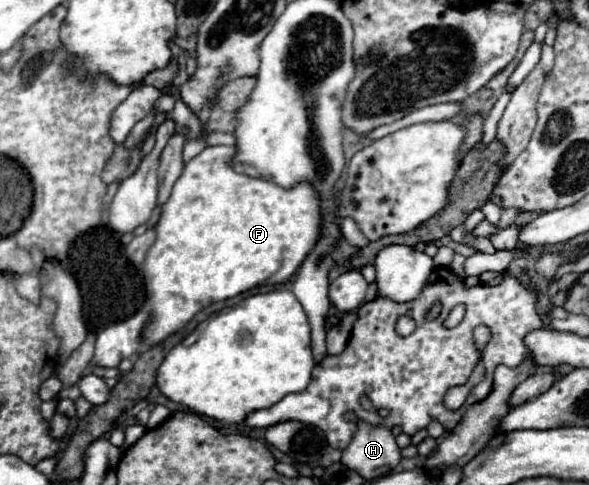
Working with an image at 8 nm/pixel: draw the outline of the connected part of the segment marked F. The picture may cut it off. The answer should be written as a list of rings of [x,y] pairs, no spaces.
[[[206,146],[186,164],[168,202],[162,206],[156,224],[156,242],[144,262],[144,284],[152,304],[152,320],[144,330],[146,344],[156,344],[178,332],[190,318],[214,302],[234,298],[256,286],[286,282],[318,242],[318,232],[322,232],[322,202],[318,190],[310,182],[286,190],[264,178],[236,172],[232,168],[234,156],[234,146]]]

